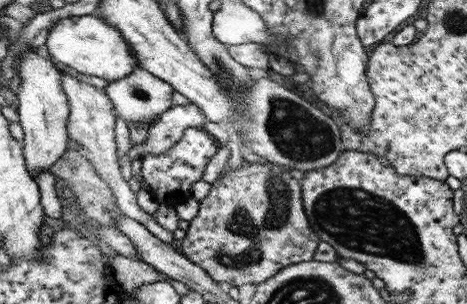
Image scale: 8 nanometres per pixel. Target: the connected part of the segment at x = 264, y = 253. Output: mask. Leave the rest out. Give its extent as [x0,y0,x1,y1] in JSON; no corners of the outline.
[181,161,321,287]

